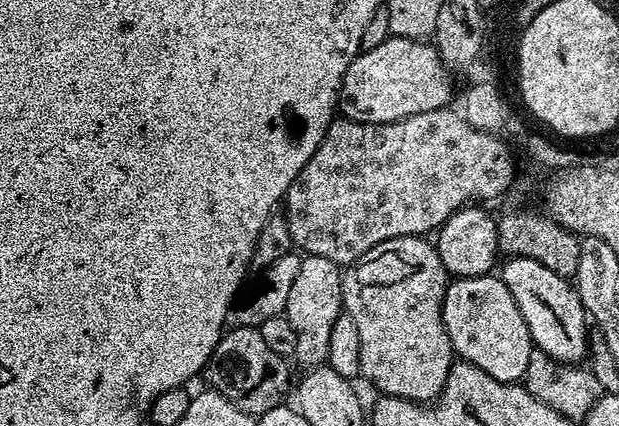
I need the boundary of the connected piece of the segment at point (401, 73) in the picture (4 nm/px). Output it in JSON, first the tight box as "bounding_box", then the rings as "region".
{"bounding_box":[340,36,453,124],"region":[[[390,36],[379,48],[362,50],[351,68],[347,68],[341,85],[340,117],[363,124],[387,124],[419,112],[446,109],[453,98],[453,82],[448,76],[436,45],[416,38]]]}

